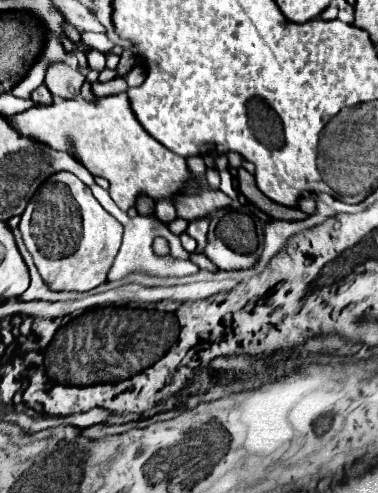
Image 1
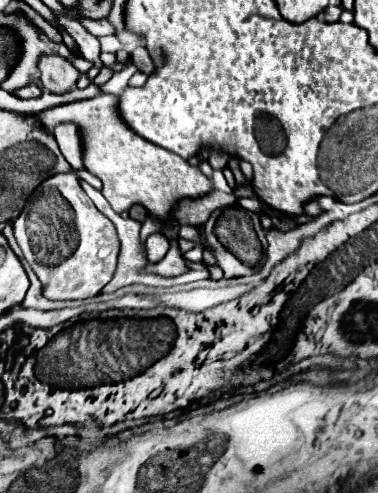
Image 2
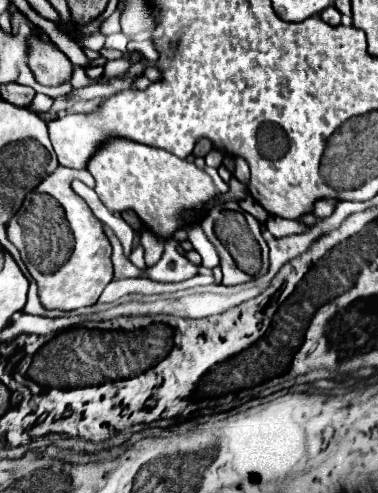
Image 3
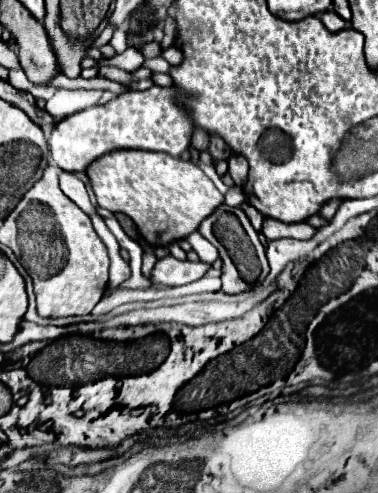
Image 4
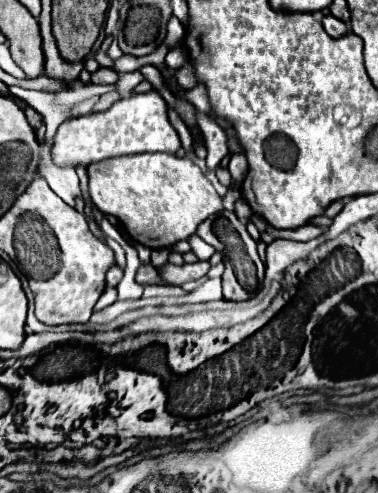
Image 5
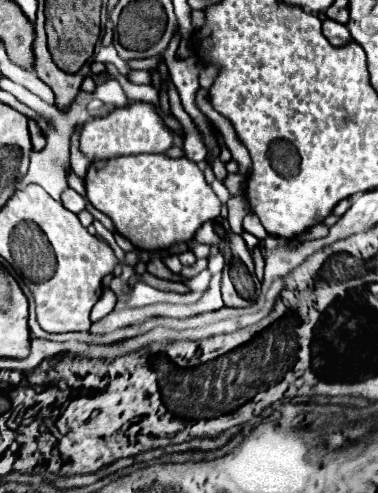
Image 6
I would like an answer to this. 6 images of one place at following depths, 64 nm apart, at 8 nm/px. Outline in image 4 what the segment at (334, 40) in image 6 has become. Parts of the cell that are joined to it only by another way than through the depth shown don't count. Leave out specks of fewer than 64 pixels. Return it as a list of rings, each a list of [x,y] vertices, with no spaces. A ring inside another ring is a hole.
[[[334,10],[324,12],[324,16],[322,16],[322,24],[324,24],[330,32],[340,32],[340,30],[346,28],[346,22],[344,22]]]

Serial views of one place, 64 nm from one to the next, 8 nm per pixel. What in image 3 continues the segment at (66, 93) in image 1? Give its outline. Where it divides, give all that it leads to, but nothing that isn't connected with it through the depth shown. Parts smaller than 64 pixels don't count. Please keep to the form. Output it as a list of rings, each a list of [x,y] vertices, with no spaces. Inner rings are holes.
[[[44,34],[28,38],[28,68],[44,86],[64,84],[72,74],[72,62]]]

